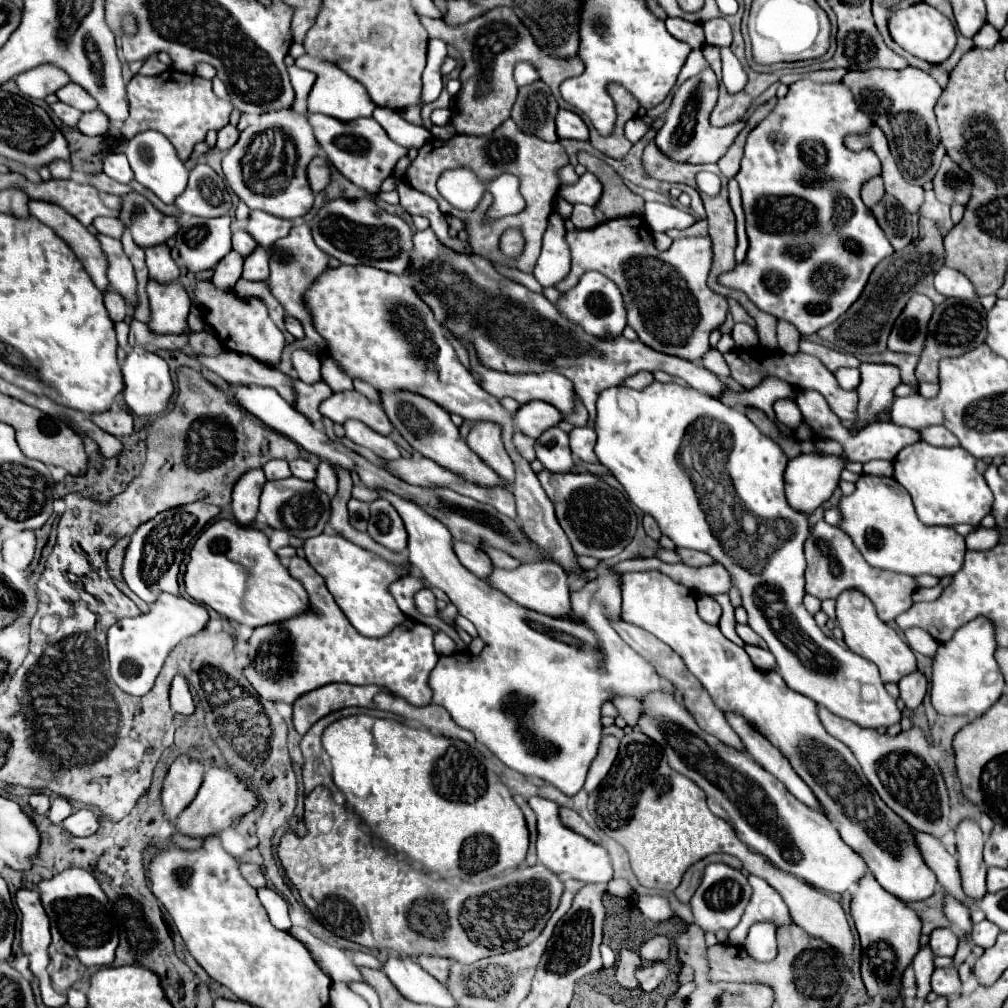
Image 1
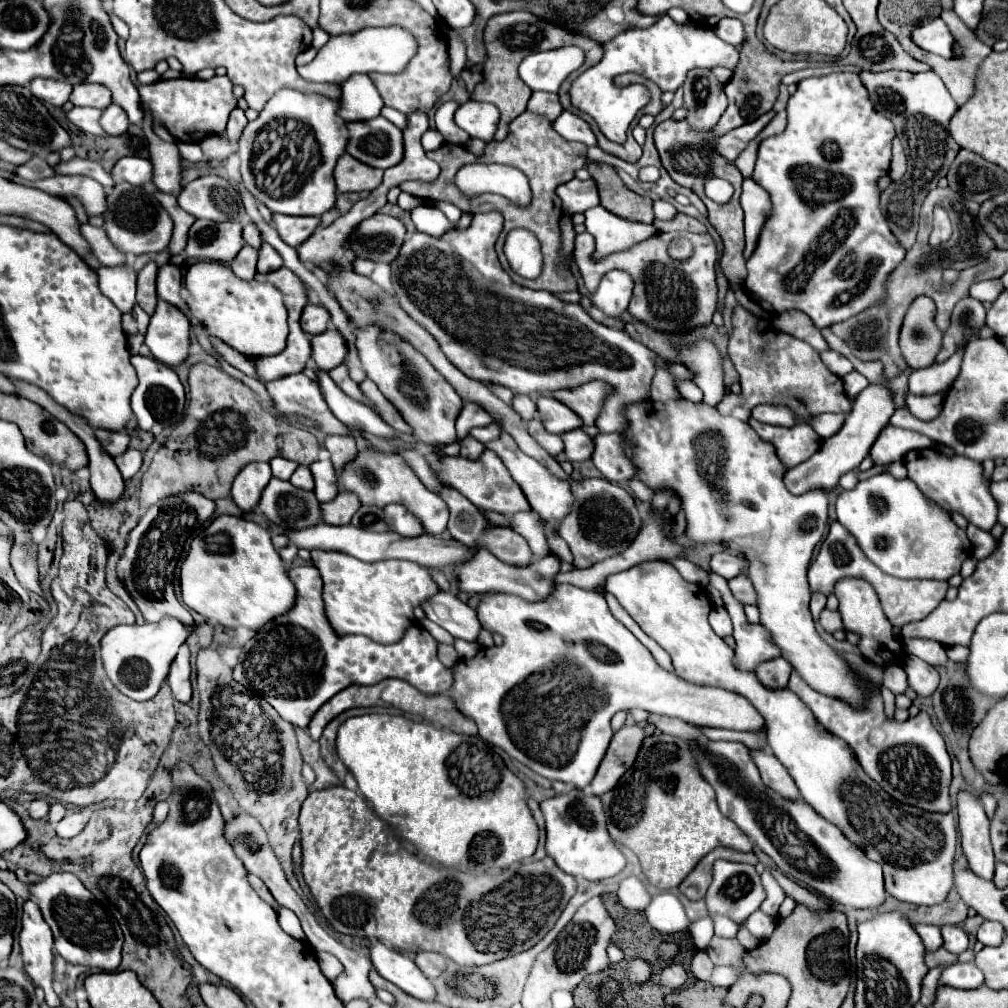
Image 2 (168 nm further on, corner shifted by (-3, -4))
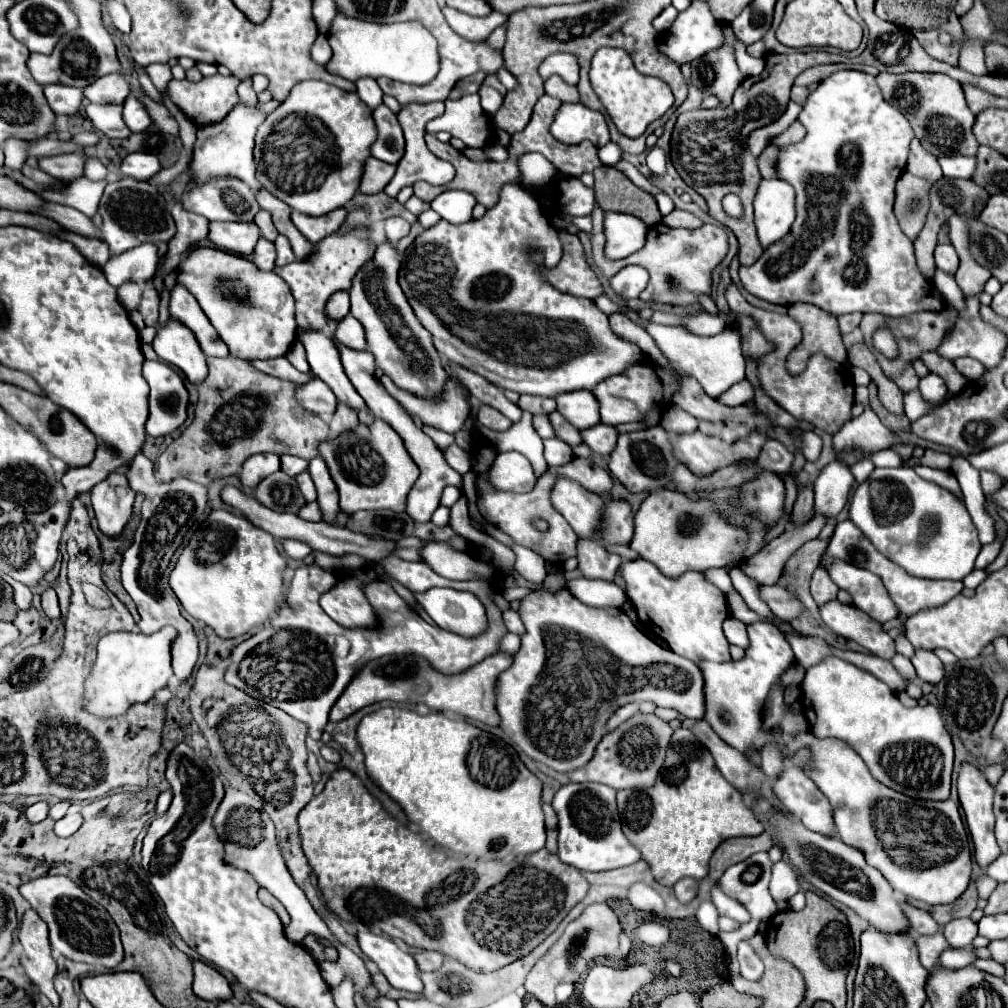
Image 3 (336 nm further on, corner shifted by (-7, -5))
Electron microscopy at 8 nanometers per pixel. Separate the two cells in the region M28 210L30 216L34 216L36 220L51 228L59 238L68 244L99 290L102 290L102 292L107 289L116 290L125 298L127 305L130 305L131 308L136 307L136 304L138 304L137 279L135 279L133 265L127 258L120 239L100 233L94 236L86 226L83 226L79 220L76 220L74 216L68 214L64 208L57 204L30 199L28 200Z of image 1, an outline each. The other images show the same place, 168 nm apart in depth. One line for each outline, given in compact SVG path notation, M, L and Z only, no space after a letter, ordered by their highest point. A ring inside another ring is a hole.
M28 200L28 210L30 216L51 228L68 244L99 290L105 292L110 289L105 254L96 236L91 234L86 226L61 206L43 200Z
M105 234L96 235L107 260L107 279L109 279L110 289L119 292L131 308L136 307L137 279L135 279L133 265L123 250L122 242Z

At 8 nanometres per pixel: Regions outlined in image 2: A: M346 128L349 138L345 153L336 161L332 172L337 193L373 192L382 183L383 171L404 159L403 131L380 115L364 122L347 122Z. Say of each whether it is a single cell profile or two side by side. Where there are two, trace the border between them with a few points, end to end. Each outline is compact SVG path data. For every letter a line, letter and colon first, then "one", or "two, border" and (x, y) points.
A: two, border (345, 153), (355, 157), (361, 163), (379, 168), (382, 171)

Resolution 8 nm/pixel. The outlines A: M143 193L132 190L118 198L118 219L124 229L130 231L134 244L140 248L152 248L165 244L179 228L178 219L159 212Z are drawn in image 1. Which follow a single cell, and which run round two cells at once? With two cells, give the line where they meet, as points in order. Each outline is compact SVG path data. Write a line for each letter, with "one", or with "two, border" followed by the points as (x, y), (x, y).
A: one

